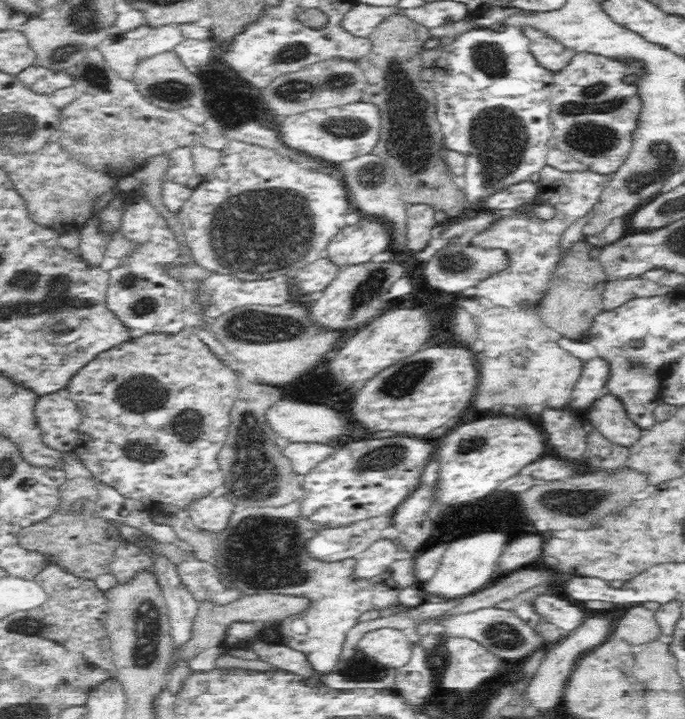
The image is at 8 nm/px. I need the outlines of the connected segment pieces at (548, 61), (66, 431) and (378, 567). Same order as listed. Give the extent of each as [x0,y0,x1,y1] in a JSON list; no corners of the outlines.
[[520,25,580,71],[34,390,82,453],[350,539,402,582]]

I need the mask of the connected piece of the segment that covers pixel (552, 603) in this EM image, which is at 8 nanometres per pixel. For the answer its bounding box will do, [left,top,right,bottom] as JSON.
[532,594,584,630]

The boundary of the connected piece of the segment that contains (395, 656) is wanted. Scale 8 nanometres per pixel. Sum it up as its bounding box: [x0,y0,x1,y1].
[356,623,413,668]

